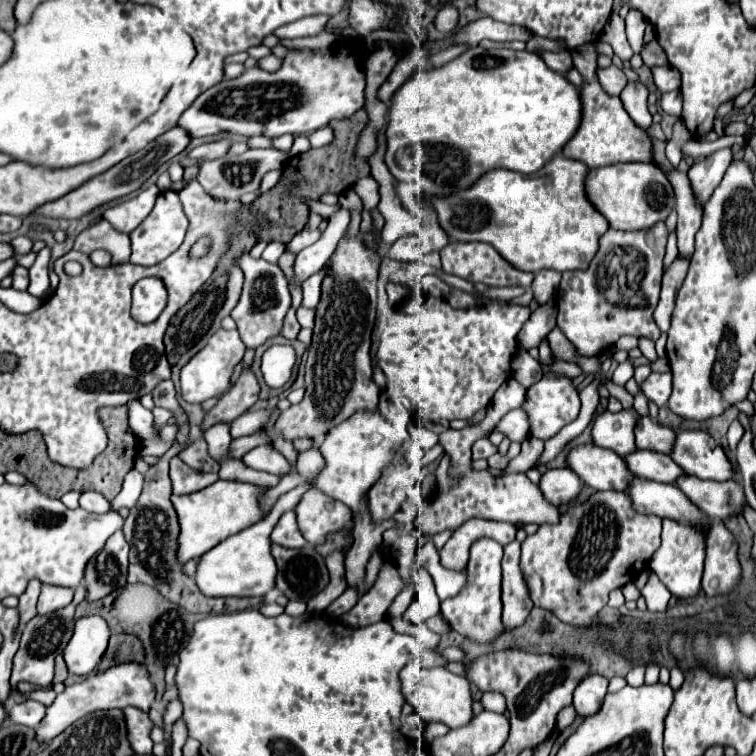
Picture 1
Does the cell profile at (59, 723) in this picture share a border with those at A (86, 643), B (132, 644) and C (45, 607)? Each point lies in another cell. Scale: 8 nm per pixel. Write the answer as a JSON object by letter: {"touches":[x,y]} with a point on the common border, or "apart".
{"A":{"touches":[86,676]},"B":{"touches":[118,664]},"C":"apart"}

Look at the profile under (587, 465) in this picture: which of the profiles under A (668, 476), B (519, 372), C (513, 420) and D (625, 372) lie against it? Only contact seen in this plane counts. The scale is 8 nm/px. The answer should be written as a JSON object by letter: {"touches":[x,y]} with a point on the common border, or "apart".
{"A":{"touches":[628,467]},"B":"apart","C":"apart","D":"apart"}

